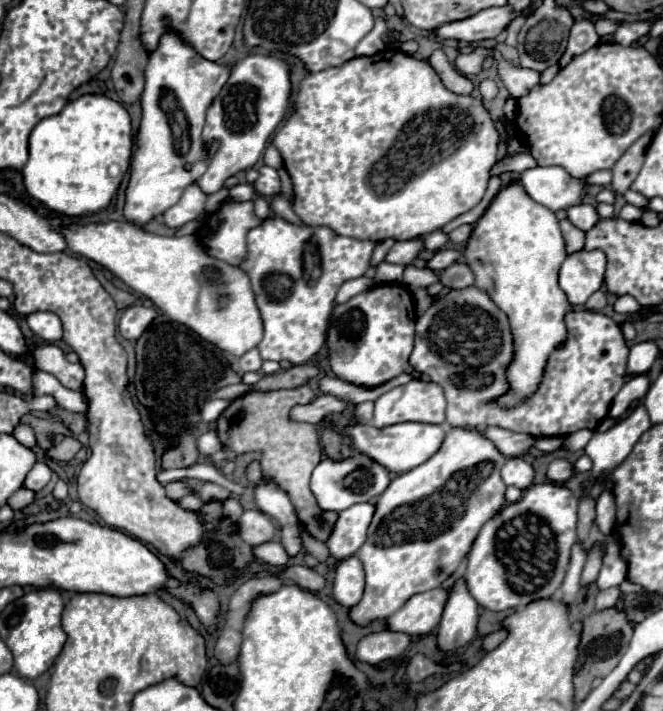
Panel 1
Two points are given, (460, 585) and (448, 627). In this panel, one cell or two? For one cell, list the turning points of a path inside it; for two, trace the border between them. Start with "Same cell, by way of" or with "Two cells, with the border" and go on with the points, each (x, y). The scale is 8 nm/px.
Same cell, by way of (465, 608)

